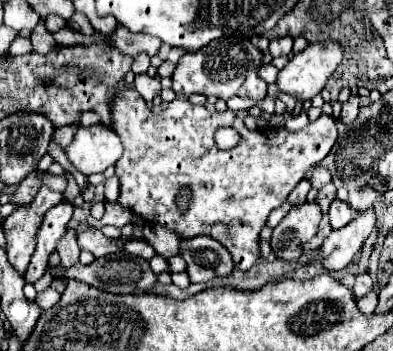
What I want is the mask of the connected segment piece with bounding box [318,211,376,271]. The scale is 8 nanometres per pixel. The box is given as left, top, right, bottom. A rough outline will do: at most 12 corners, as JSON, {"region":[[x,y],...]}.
{"region":[[372,211],[332,231],[318,249],[328,271],[344,269],[376,225]]}

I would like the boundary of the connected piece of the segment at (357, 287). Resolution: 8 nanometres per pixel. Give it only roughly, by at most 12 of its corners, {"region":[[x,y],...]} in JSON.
{"region":[[370,275],[356,276],[354,293],[362,297],[372,291],[374,283]]}

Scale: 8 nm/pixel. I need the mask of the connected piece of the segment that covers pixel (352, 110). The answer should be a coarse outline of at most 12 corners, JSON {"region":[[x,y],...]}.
{"region":[[358,97],[342,103],[340,121],[352,123],[358,117]]}

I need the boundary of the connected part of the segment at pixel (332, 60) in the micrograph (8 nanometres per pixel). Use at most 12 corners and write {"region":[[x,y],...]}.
{"region":[[326,39],[294,53],[280,91],[302,101],[324,89],[344,47]]}

